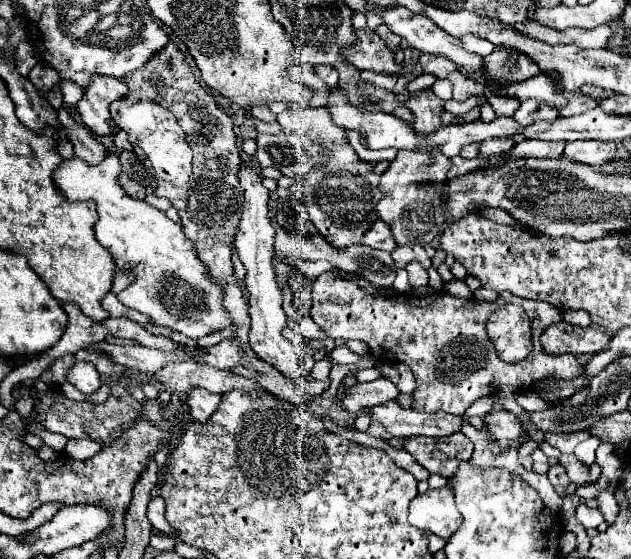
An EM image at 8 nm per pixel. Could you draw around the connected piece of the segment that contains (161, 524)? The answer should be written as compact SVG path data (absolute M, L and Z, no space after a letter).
M154 496L154 498L150 500L146 518L150 520L150 524L152 524L156 530L160 530L160 532L164 532L164 534L176 534L176 530L174 530L174 528L166 522L166 518L164 518L164 500L162 500L160 496Z

